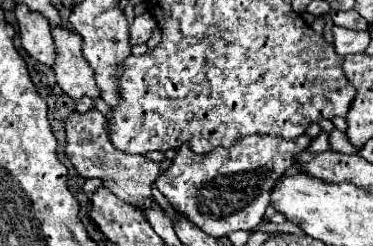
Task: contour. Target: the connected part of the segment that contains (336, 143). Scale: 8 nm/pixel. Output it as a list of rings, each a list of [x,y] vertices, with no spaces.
[[[333,129],[333,131],[329,133],[329,145],[331,145],[331,149],[337,151],[337,153],[351,153],[351,155],[357,153],[357,147],[355,147],[355,145],[349,145],[347,135],[341,133],[339,129]]]

